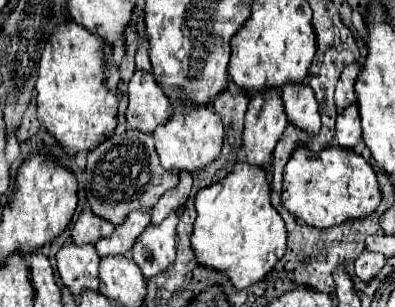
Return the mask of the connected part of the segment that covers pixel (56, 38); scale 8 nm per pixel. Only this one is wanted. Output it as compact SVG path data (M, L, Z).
M73 19L57 23L51 31L51 37L45 43L41 63L39 63L39 75L35 83L37 119L57 139L57 143L63 145L63 149L69 155L75 155L79 151L91 151L115 131L119 81L121 81L121 73L113 61L113 47L105 47L103 39L97 39L97 35L89 35L85 27L77 27Z

